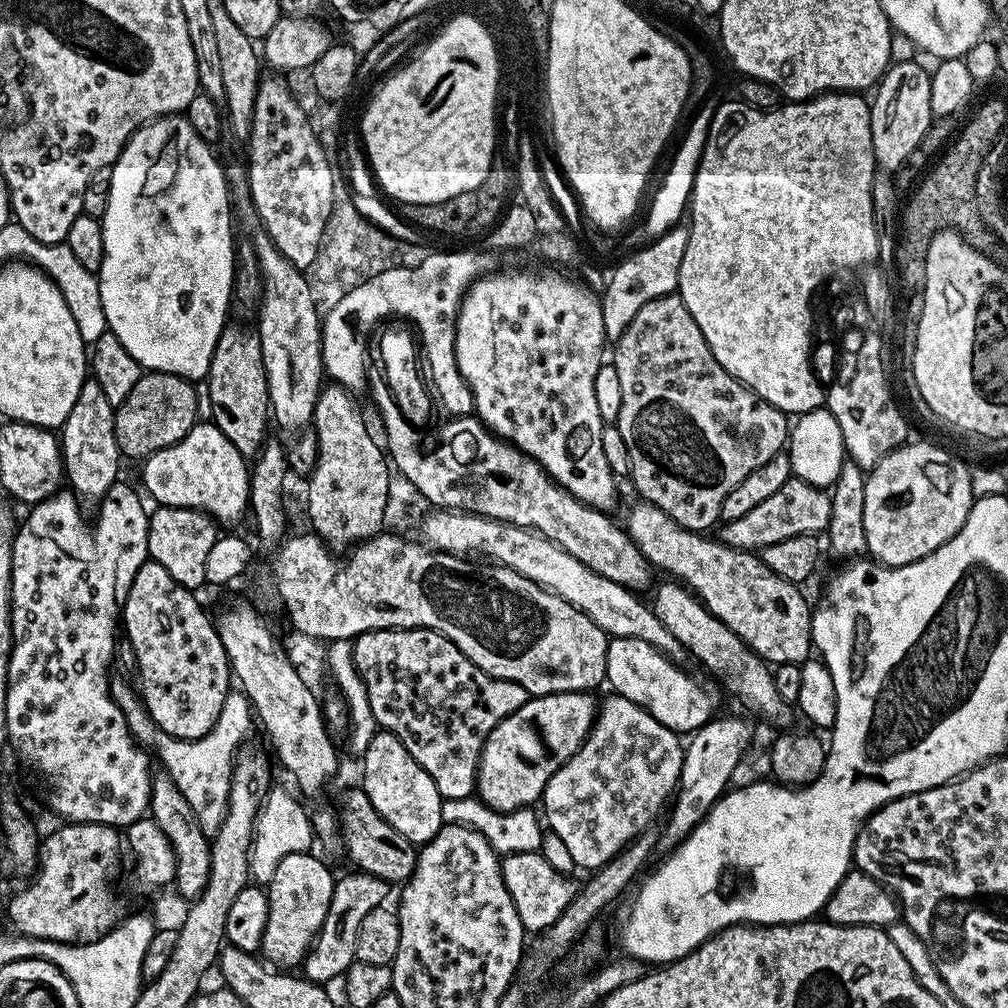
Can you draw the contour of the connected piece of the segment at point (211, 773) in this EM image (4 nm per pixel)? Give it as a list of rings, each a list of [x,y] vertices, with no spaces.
[[[240,690],[229,691],[226,702],[222,706],[222,714],[218,714],[218,722],[202,738],[183,740],[170,734],[157,731],[152,744],[160,754],[163,769],[168,777],[182,790],[186,802],[190,802],[190,810],[198,818],[204,835],[211,838],[222,826],[224,816],[228,813],[228,795],[232,781],[232,765],[238,749],[245,743],[248,731],[254,726],[254,711],[248,698]]]

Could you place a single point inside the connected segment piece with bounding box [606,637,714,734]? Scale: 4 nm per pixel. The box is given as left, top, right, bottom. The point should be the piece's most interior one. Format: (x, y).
(638, 671)

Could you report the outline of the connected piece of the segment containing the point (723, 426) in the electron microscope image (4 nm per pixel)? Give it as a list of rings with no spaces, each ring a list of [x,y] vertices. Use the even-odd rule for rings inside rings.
[[[678,294],[646,302],[646,306],[642,306],[642,310],[634,314],[634,322],[626,326],[626,334],[622,334],[622,338],[615,341],[614,348],[616,353],[613,356],[611,353],[610,363],[617,368],[622,392],[621,409],[618,411],[614,427],[622,434],[622,442],[626,442],[626,454],[630,458],[630,481],[632,480],[633,486],[640,491],[639,499],[658,506],[674,523],[682,525],[689,532],[707,533],[708,527],[720,520],[720,507],[722,502],[726,502],[726,494],[730,494],[730,490],[734,490],[734,486],[738,486],[742,478],[758,470],[758,466],[766,466],[770,458],[785,451],[790,431],[789,417],[774,406],[770,406],[770,402],[766,402],[758,394],[751,392],[743,382],[735,380],[718,362],[718,358],[714,358],[706,338],[702,338],[702,330],[698,330],[698,322],[694,322],[690,310],[686,310],[686,302],[682,302]]]

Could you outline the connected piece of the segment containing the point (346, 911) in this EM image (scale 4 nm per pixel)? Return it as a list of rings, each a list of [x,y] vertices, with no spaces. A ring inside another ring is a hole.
[[[352,870],[349,876],[339,877],[330,898],[330,910],[320,927],[308,955],[304,957],[302,975],[305,980],[312,980],[321,986],[331,985],[331,980],[339,981],[356,958],[358,930],[362,930],[362,918],[370,910],[381,907],[388,896],[390,885],[386,880],[371,876],[368,872]]]

